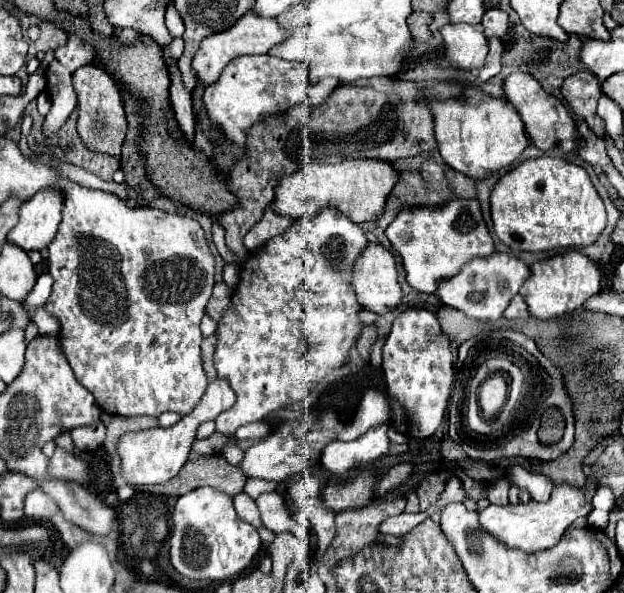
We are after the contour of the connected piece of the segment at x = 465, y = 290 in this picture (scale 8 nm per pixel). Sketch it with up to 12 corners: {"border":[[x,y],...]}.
{"border":[[510,254],[474,258],[438,284],[442,304],[498,320],[530,268]]}

